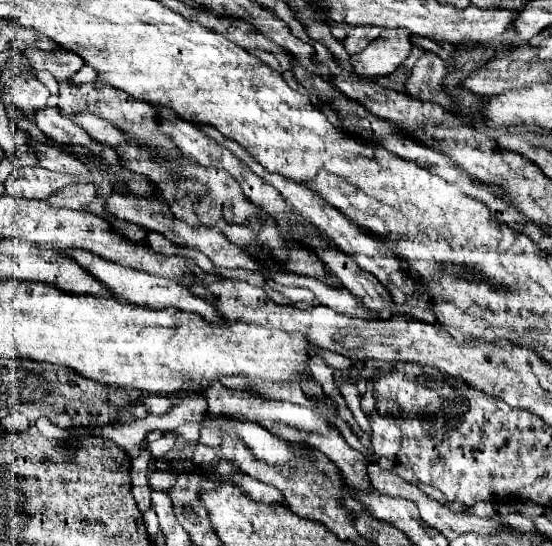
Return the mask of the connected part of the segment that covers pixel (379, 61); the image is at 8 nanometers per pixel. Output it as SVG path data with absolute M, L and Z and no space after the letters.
M383 29L361 53L351 55L351 63L363 79L385 77L409 57L411 47L411 33L407 29Z

